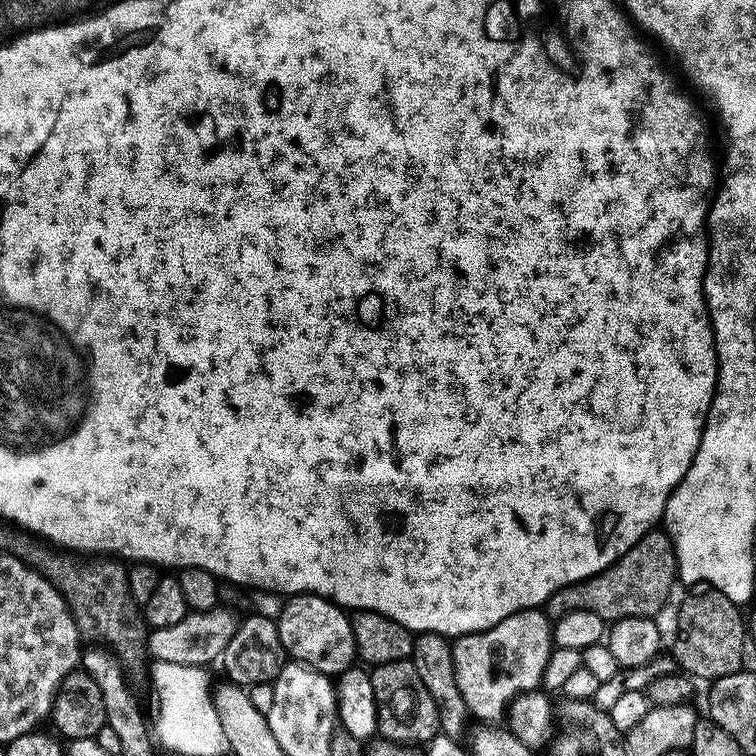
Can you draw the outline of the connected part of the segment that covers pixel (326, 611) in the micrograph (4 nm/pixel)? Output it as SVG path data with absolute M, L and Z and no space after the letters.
M296 594L283 605L276 620L285 653L293 661L307 664L329 678L339 677L357 659L354 630L349 613L324 596Z

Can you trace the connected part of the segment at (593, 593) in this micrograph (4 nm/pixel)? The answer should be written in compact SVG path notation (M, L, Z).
M664 530L646 533L626 554L616 559L606 570L588 580L579 580L577 584L567 584L548 600L546 611L553 621L570 614L570 610L590 610L606 622L615 622L622 618L655 618L658 610L669 603L672 587L678 584L678 561L676 545L672 537Z

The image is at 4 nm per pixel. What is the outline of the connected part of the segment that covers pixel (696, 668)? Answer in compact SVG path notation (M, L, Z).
M700 590L697 596L688 596L684 601L679 601L676 610L676 622L674 631L676 637L672 640L672 656L676 659L675 666L681 673L695 678L697 681L705 680L711 682L729 676L742 669L742 654L744 652L743 640L746 637L746 620L742 615L741 609L726 594L715 590Z

